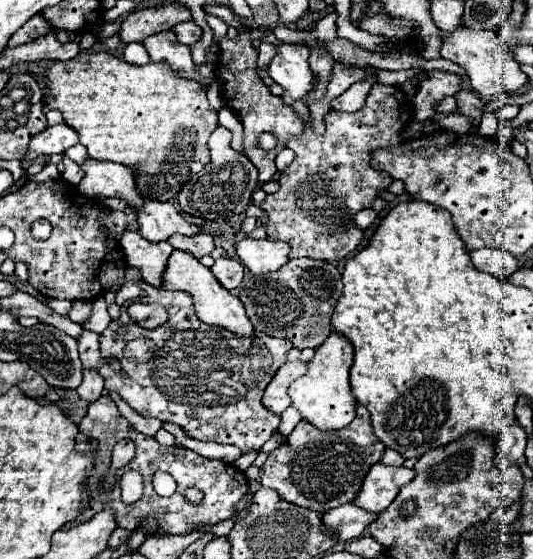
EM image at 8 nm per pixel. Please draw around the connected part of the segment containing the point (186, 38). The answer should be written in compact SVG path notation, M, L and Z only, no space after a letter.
M185 21L183 25L173 25L171 31L177 35L177 41L181 41L183 45L193 45L195 41L199 41L201 37L201 27L195 25L193 21Z

